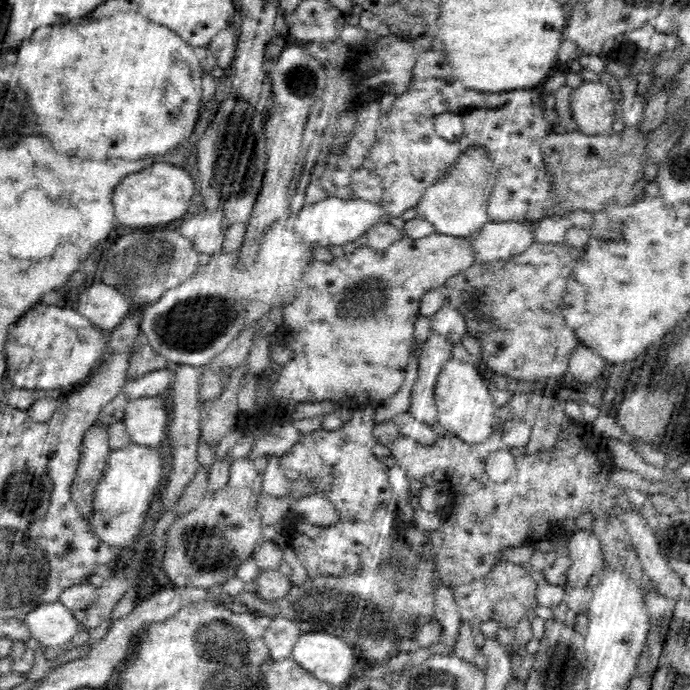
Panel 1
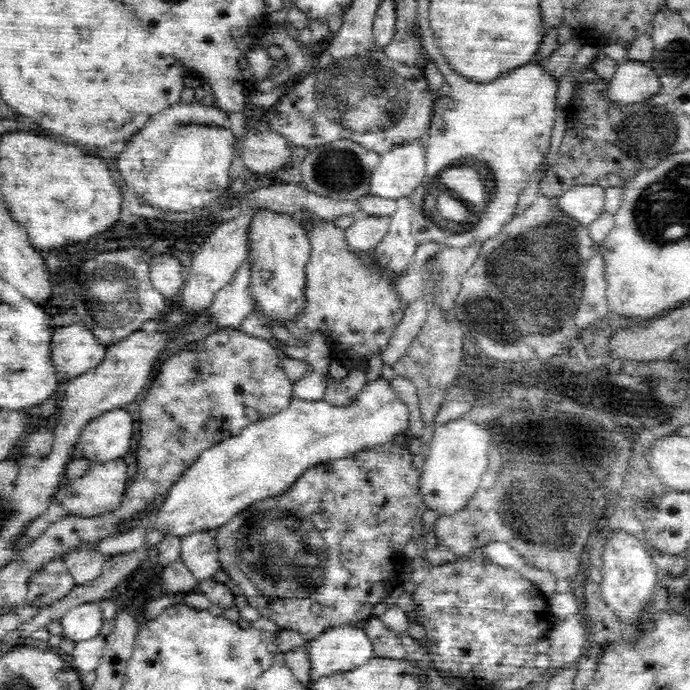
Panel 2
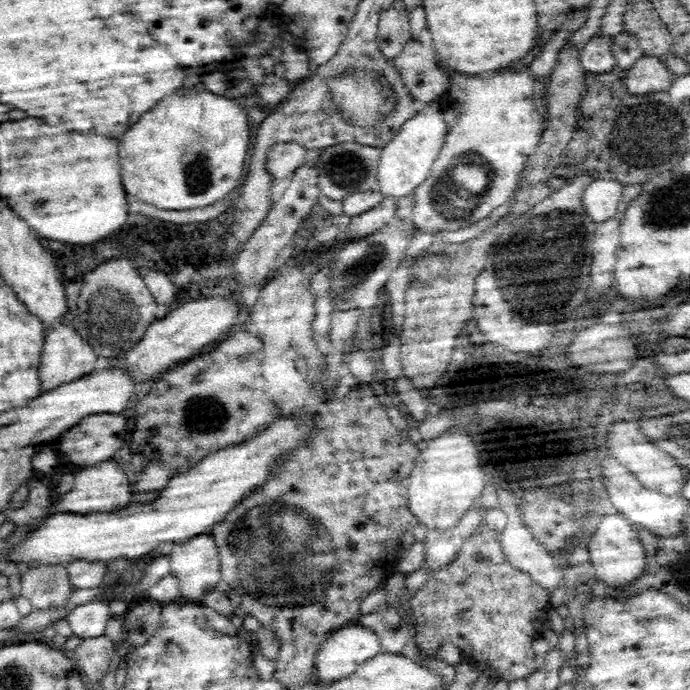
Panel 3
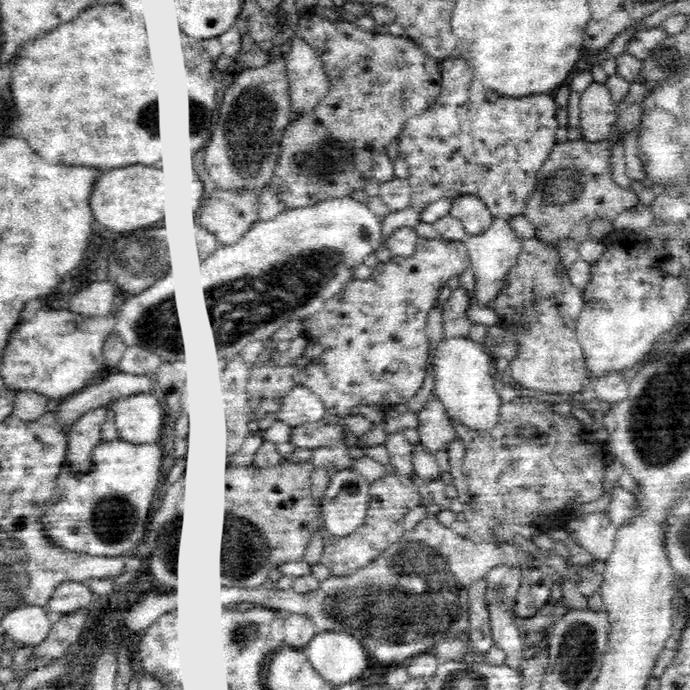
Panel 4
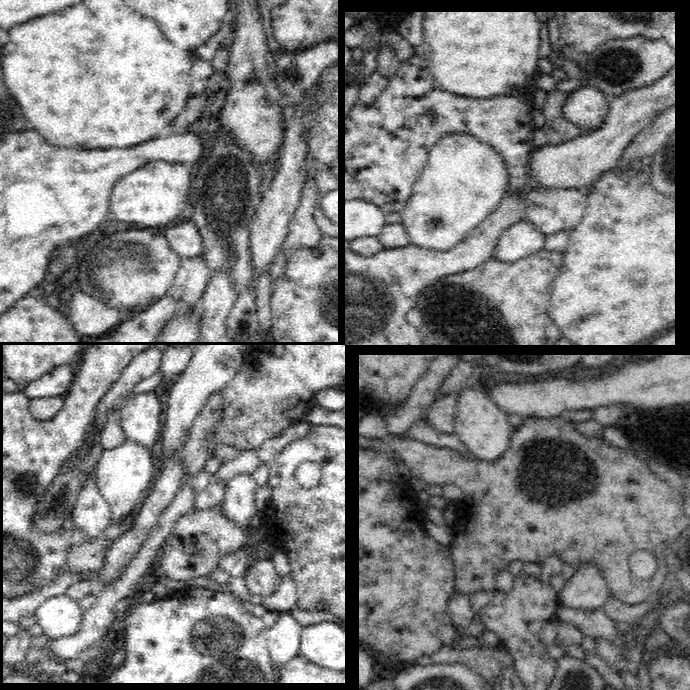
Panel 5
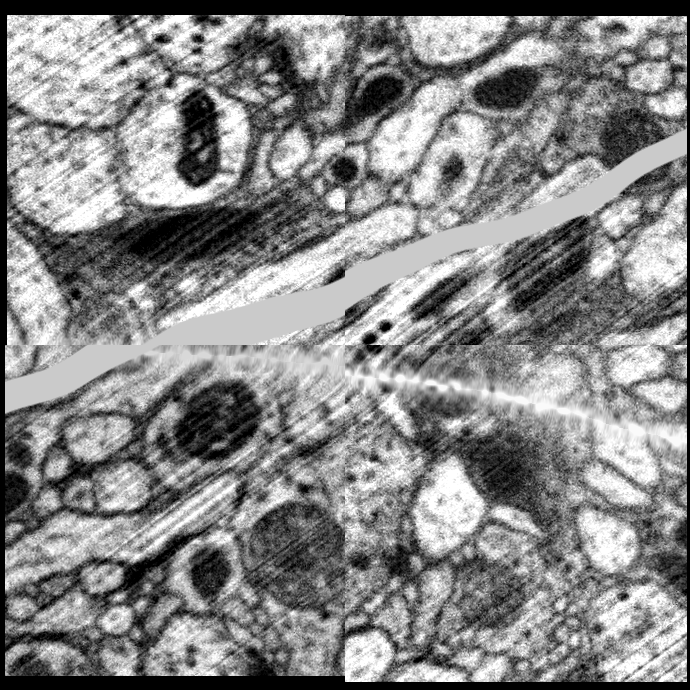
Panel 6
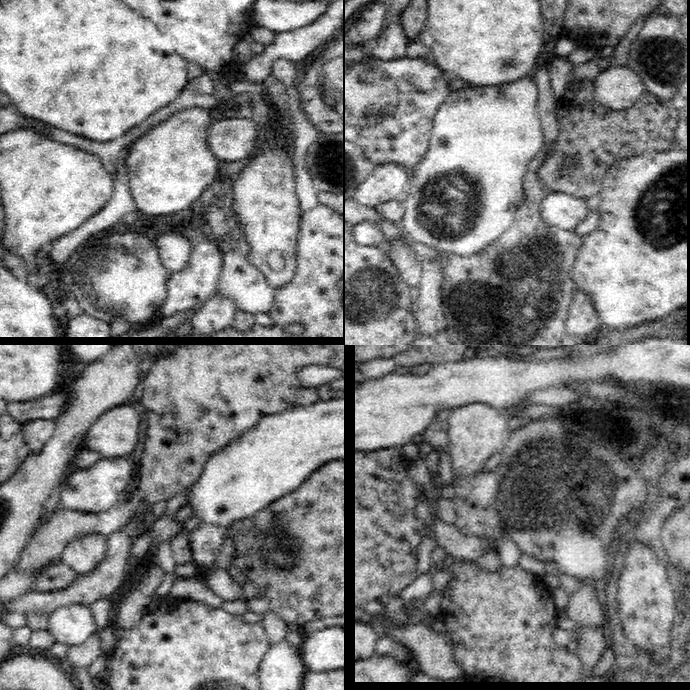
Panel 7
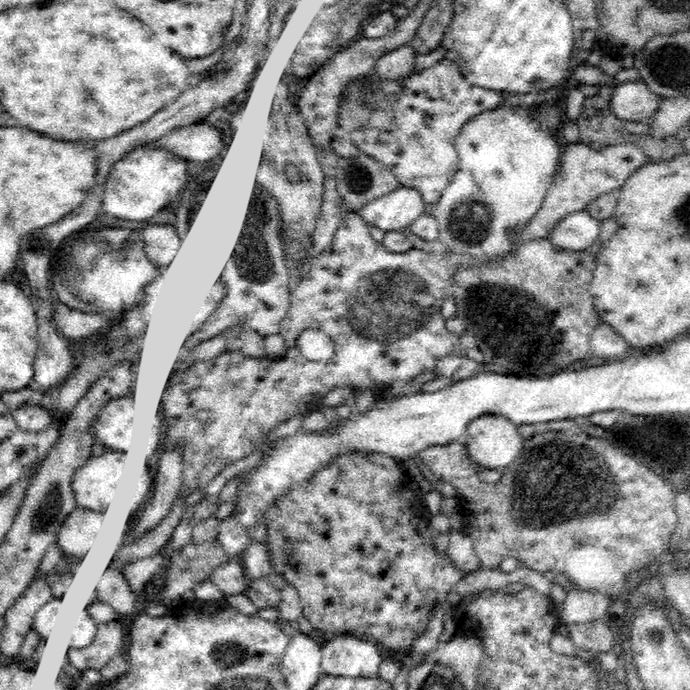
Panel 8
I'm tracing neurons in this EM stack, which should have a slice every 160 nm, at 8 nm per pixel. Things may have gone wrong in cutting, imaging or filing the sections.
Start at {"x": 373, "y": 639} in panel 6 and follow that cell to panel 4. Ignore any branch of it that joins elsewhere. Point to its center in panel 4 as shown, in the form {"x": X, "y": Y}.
{"x": 340, "y": 660}

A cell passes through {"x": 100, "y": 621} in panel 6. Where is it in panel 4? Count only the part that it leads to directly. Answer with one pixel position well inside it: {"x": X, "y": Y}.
{"x": 30, "y": 626}

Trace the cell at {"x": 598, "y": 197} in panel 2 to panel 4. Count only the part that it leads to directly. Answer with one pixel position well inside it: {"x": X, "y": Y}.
{"x": 492, "y": 256}

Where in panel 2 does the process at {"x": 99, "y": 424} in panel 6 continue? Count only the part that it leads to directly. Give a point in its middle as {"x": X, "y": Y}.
{"x": 107, "y": 438}

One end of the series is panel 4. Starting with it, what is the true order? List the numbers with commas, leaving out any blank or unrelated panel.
4, 1, 5, 8, 7, 2, 3, 6

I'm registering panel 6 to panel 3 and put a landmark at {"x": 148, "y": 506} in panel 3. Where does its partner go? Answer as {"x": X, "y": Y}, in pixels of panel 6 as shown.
{"x": 166, "y": 505}

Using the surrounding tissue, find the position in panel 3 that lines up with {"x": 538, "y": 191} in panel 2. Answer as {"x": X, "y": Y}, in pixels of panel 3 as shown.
{"x": 538, "y": 191}

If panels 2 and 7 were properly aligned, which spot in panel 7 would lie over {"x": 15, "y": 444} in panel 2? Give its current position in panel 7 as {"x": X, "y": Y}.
{"x": 14, "y": 444}

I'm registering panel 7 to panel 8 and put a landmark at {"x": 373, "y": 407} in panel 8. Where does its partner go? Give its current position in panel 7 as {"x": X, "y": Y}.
{"x": 368, "y": 392}

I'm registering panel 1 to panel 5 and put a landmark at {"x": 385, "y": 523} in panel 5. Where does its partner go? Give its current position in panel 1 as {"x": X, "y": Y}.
{"x": 371, "y": 514}

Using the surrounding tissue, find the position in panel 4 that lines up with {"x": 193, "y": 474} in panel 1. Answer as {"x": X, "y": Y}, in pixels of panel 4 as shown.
{"x": 176, "y": 475}

